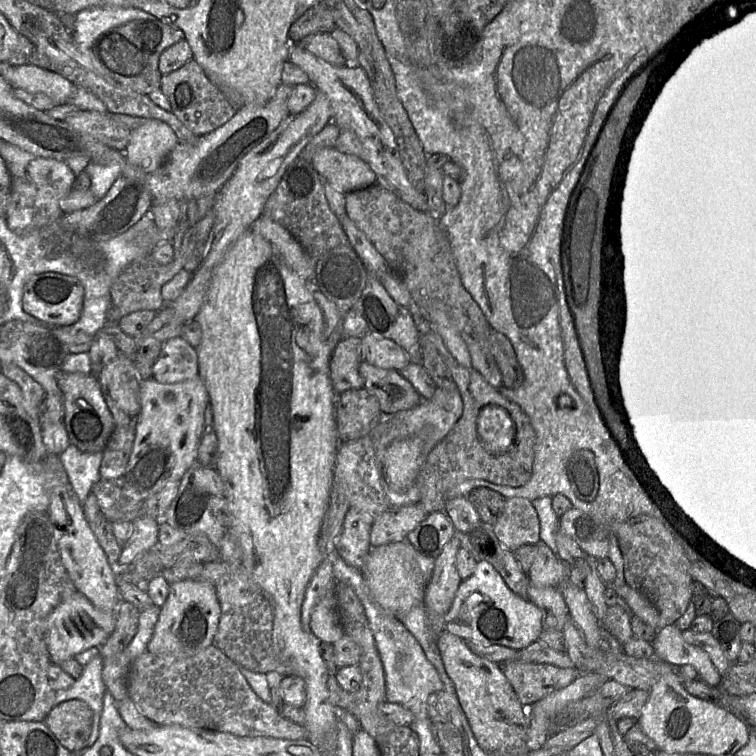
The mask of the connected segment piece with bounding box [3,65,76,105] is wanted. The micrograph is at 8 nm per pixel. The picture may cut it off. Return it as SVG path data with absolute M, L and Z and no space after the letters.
M34 65L10 66L3 79L13 89L23 89L30 93L43 93L56 105L69 102L76 86L63 76Z

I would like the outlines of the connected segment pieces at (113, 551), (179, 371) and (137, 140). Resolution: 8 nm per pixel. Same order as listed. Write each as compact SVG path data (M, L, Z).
M90 493L82 507L88 524L111 566L117 564L122 551L122 545L117 541L113 533L112 522L106 519L101 512L96 496Z
M181 336L162 343L153 365L153 380L160 383L176 383L198 376L197 348Z
M142 118L139 126L130 131L129 142L124 149L125 160L146 173L155 173L165 162L178 143L173 130L164 122L156 119Z

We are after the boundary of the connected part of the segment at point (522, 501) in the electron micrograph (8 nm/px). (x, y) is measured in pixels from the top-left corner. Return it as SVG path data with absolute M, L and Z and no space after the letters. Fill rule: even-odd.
M522 497L506 499L504 510L492 529L502 546L509 551L540 542L536 509L529 500Z

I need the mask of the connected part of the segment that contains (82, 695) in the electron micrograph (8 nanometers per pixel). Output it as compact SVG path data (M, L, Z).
M99 653L83 666L81 675L74 679L69 688L55 691L54 706L68 700L79 699L85 702L91 710L92 722L84 751L91 747L98 738L105 692L106 686L102 679L102 657Z

